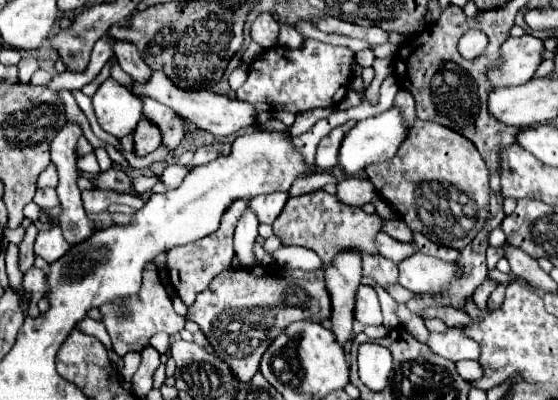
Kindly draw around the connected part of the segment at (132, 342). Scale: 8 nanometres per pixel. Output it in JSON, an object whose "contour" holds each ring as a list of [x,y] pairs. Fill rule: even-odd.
{"contour":[[[155,264],[145,266],[143,290],[139,290],[137,296],[119,298],[115,302],[103,304],[99,310],[103,314],[103,324],[105,324],[111,340],[113,340],[113,350],[119,356],[127,354],[129,350],[137,350],[137,352],[143,350],[149,344],[151,336],[155,336],[157,332],[165,332],[165,334],[173,336],[173,334],[181,332],[183,324],[185,324],[185,320],[179,314],[175,314],[173,304],[171,304],[171,300],[169,300],[169,296],[165,292],[165,286],[159,280]]]}

